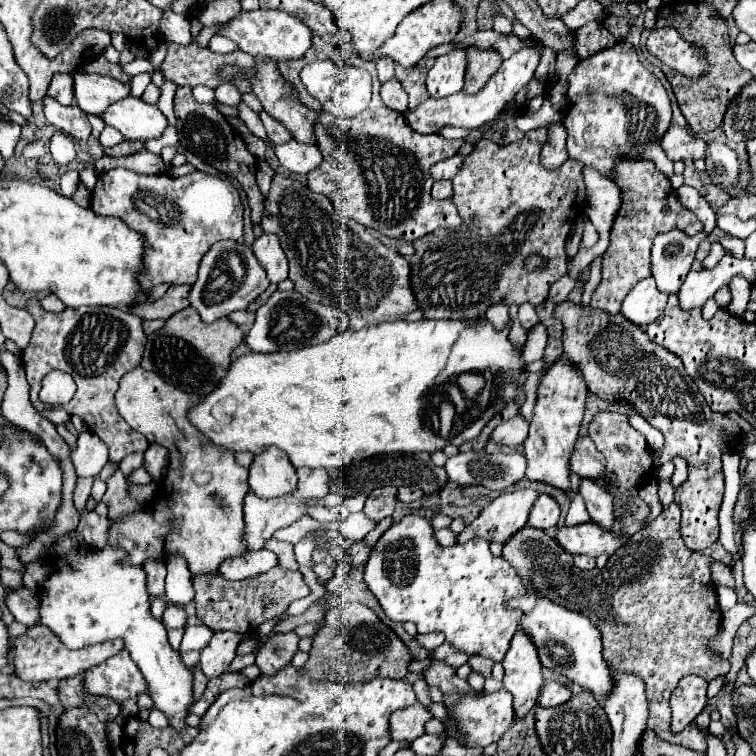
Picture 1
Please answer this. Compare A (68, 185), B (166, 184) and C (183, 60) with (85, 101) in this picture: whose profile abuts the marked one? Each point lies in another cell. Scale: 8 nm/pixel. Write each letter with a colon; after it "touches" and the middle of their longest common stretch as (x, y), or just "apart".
A: apart
B: apart
C: apart

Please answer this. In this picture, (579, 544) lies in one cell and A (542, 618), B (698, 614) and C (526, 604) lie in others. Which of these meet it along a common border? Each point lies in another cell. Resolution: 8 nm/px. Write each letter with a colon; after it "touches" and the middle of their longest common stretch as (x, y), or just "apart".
A: apart
B: touches (561, 546)
C: apart

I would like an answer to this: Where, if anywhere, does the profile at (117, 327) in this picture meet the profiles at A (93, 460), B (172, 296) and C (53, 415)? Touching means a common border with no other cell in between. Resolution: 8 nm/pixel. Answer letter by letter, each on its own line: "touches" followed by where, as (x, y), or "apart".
A: touches (101, 441)
B: touches (135, 315)
C: touches (65, 411)

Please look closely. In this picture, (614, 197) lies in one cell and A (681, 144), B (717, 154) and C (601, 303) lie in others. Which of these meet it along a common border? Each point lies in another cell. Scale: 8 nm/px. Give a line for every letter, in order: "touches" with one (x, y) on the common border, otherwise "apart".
A: apart
B: apart
C: touches (617, 212)

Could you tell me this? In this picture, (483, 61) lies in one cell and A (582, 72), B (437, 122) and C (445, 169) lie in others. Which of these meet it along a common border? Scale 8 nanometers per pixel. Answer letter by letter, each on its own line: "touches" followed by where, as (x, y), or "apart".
A: apart
B: touches (485, 84)
C: apart

